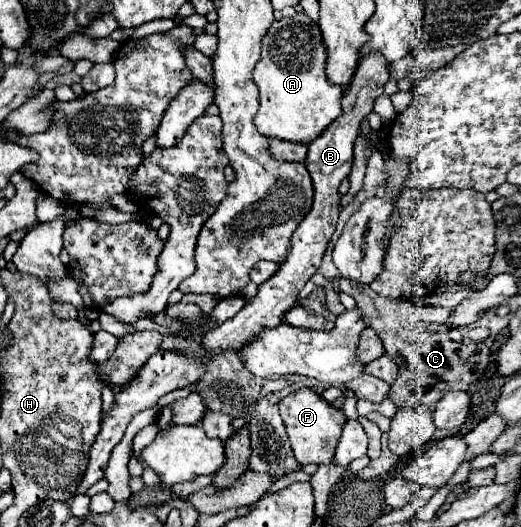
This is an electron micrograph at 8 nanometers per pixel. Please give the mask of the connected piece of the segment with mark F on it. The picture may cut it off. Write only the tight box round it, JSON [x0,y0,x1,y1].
[279,388,345,466]

